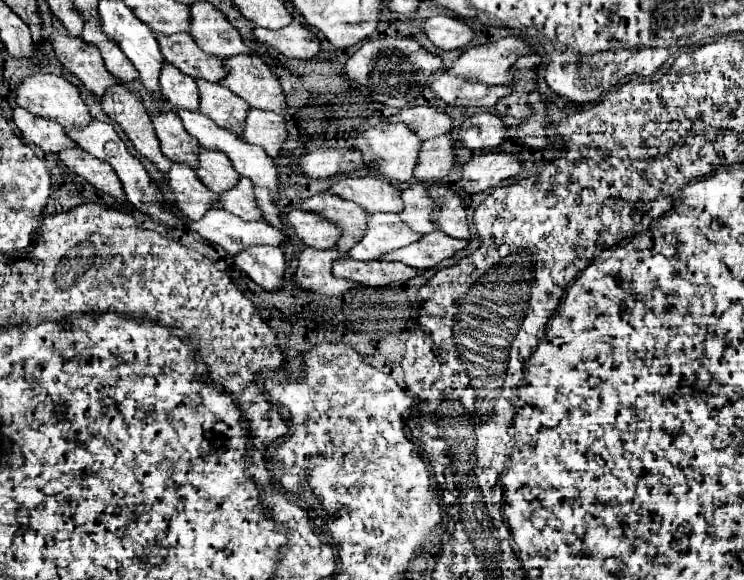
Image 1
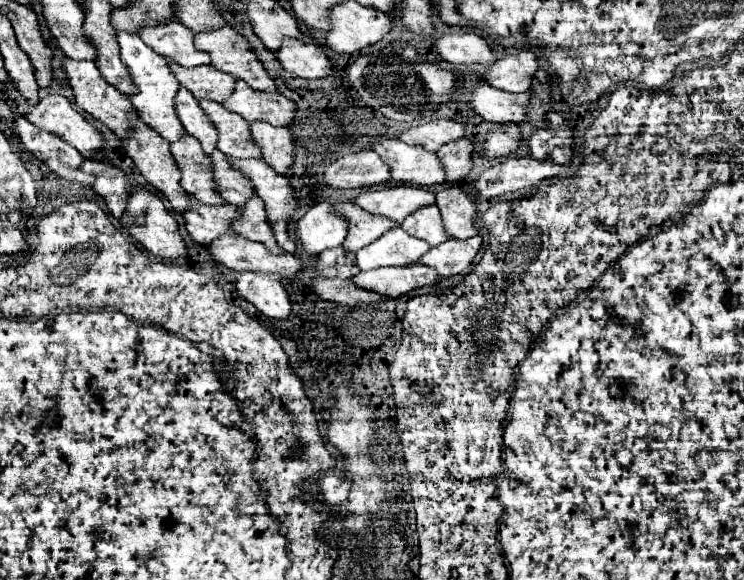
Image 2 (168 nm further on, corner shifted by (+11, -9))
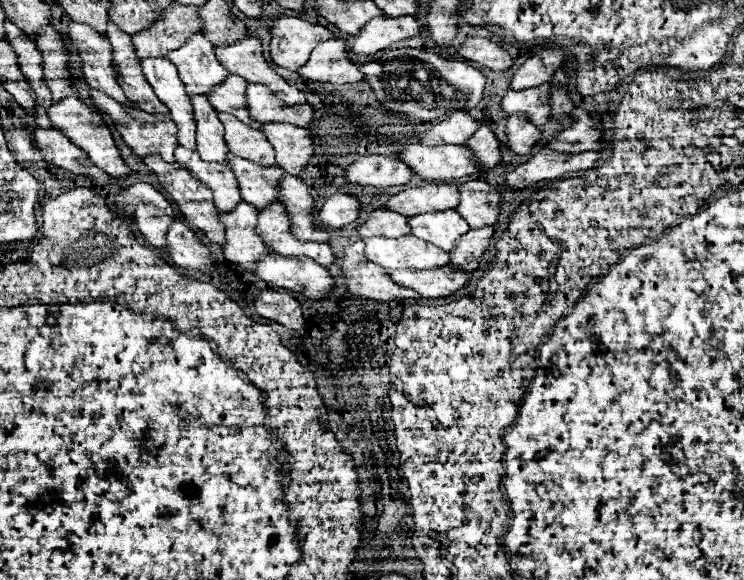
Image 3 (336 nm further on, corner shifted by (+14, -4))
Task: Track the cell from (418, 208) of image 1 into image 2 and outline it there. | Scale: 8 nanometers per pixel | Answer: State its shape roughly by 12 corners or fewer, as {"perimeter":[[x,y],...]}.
{"perimeter":[[435,205],[419,209],[401,223],[409,235],[431,247],[451,237]]}

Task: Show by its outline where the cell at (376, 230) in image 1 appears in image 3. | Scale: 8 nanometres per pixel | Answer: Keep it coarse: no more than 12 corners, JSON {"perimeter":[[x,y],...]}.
{"perimeter":[[412,234],[366,238],[366,258],[396,268],[440,268],[448,252]]}

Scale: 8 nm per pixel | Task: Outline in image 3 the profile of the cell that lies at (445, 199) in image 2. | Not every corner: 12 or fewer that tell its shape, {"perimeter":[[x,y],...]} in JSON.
{"perimeter":[[484,180],[458,184],[458,214],[470,228],[498,220],[500,196]]}

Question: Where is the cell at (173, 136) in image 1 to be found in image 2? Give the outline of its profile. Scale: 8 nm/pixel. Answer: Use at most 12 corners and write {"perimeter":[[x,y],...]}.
{"perimeter":[[195,137],[171,143],[183,189],[205,205],[225,205],[213,161]]}

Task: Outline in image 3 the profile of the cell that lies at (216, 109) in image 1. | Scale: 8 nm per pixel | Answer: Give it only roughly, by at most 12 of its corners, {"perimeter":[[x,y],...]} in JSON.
{"perimeter":[[218,114],[234,156],[274,166],[274,148],[260,130]]}

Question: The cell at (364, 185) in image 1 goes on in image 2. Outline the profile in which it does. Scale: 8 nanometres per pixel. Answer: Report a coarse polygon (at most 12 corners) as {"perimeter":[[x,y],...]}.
{"perimeter":[[373,187],[355,203],[397,223],[435,193],[421,187]]}

